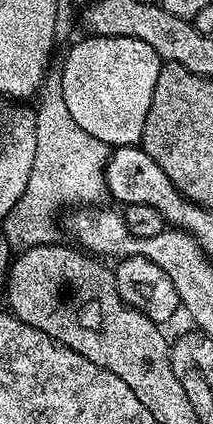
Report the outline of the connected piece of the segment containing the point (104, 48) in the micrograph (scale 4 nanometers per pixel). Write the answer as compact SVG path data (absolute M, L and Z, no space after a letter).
M85 36L67 54L61 65L62 97L66 110L77 126L91 134L98 141L105 142L109 148L136 147L143 138L145 118L153 98L153 89L163 61L152 46L141 39L105 38L104 36Z

